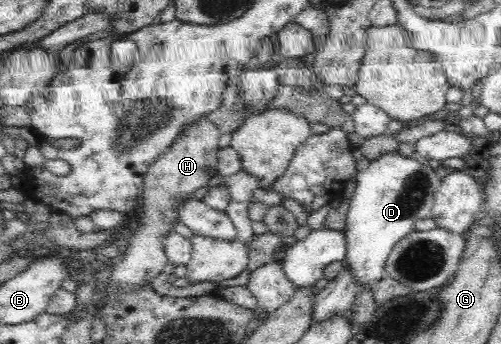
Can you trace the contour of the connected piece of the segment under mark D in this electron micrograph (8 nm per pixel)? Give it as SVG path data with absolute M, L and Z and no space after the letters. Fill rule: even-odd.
M387 152L372 159L366 169L358 172L351 183L349 197L350 206L347 212L345 232L346 259L345 267L353 272L353 276L365 284L376 284L385 274L385 261L389 258L396 243L411 232L411 227L419 219L431 218L435 192L440 185L441 178L435 174L435 168L430 166L425 159L405 156L401 152Z

